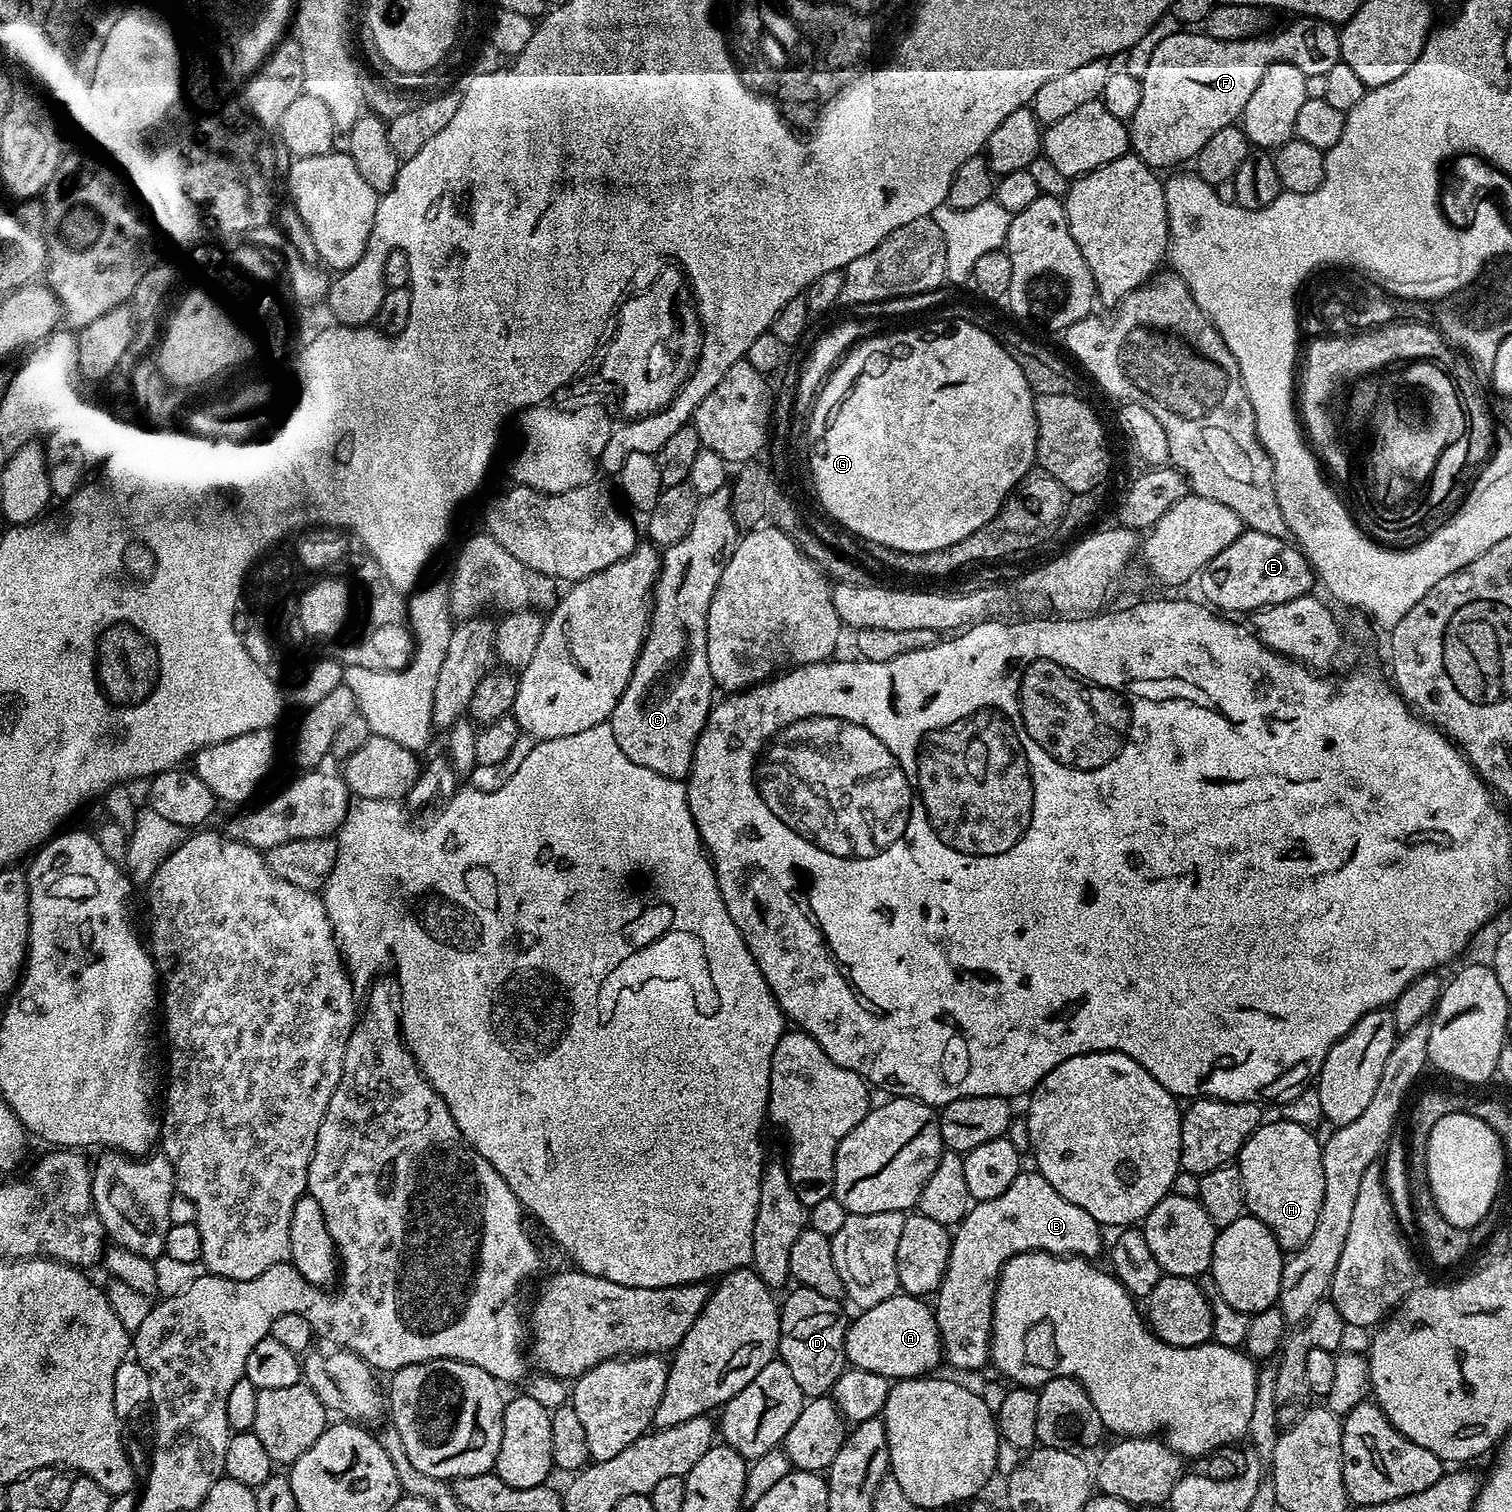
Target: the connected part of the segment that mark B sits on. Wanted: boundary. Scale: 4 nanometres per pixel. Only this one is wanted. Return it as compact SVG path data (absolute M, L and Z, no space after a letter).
M1022 1170L1006 1194L973 1203L966 1218L955 1229L952 1249L948 1259L948 1269L944 1281L934 1296L934 1311L940 1341L944 1344L944 1360L964 1372L972 1372L989 1363L992 1354L992 1315L996 1302L996 1285L1000 1283L1000 1272L1010 1258L1020 1252L1048 1252L1052 1256L1082 1256L1096 1258L1100 1252L1100 1232L1102 1225L1090 1218L1086 1210L1066 1202L1050 1182L1035 1170Z

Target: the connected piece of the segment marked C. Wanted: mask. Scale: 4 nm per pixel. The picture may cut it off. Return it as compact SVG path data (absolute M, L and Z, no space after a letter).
M725 487L709 496L699 497L694 522L686 538L663 549L662 567L654 589L654 607L648 622L648 635L644 638L630 682L612 711L610 723L618 746L622 746L622 752L632 762L638 762L638 766L646 766L646 770L654 770L658 774L669 776L671 780L684 780L691 773L697 744L709 723L709 716L718 696L716 683L710 674L708 615L714 590L718 590L718 582L722 578L722 570L726 570L737 543L738 527L732 515L731 491Z

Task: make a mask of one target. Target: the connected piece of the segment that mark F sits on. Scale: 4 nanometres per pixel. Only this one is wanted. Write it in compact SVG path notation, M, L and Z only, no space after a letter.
M1315 18L1293 21L1281 32L1251 40L1215 40L1200 30L1181 30L1162 38L1142 77L1142 102L1130 121L1131 151L1157 170L1187 165L1218 130L1233 127L1243 117L1250 94L1279 60L1298 66L1305 76L1326 74L1330 66L1341 63L1340 33L1335 27Z

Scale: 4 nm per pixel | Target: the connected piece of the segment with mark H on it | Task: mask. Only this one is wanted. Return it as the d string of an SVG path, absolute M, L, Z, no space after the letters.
M1279 1118L1273 1120L1273 1124L1261 1123L1248 1135L1248 1141L1242 1146L1238 1157L1238 1167L1244 1183L1247 1211L1270 1229L1281 1248L1295 1250L1306 1246L1310 1234L1314 1234L1318 1210L1322 1210L1322 1198L1326 1190L1326 1182L1322 1178L1322 1144L1319 1139L1316 1141L1317 1133L1313 1129L1294 1126L1294 1122Z

